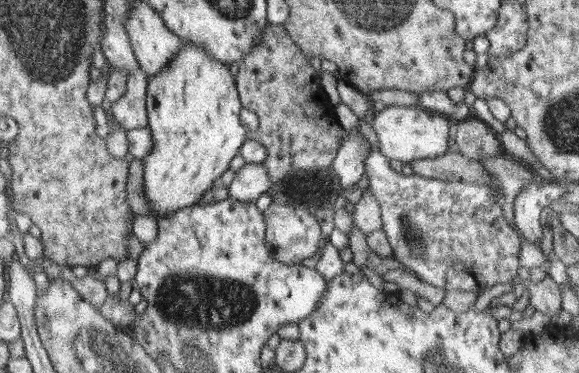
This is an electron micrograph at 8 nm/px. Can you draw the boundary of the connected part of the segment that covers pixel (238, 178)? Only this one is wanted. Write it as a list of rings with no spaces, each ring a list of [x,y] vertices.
[[[246,163],[235,175],[228,187],[231,199],[255,202],[271,187],[267,168],[261,163]]]

